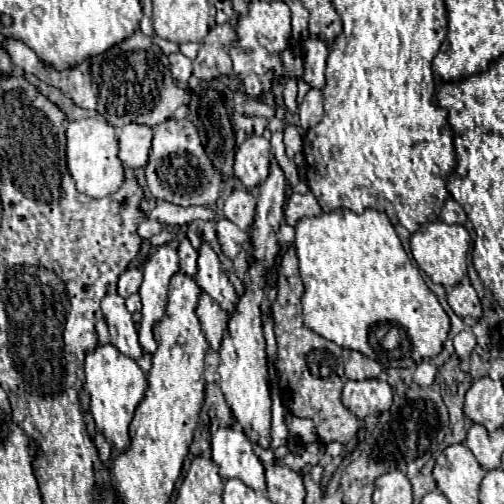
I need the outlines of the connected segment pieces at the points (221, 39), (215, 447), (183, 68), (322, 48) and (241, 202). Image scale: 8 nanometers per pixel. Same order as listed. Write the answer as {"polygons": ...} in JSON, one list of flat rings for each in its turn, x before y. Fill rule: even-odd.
{"polygons":[[[233,16,229,22,217,24,215,28,209,30,209,36,205,36,205,40,201,42,201,50,193,60,193,76,197,76,199,80,229,76,241,82,233,74,231,58,229,58,229,48,237,38,235,28,237,28,237,18]],[[219,428,211,440,211,452,223,480,239,478,255,492,265,492,263,464,253,454,253,446,241,430]],[[175,52,175,54,169,54,169,62,171,62,173,78,179,82,187,82,191,76,191,60,181,52]],[[307,40,307,42,303,42,303,60,305,60,303,80,311,88,320,90,324,88,328,54,328,46,325,46,325,42,321,42,321,40]],[[233,190,233,194,225,200,223,214,227,220,235,222,241,230,249,232,255,214,255,198,247,190]]]}

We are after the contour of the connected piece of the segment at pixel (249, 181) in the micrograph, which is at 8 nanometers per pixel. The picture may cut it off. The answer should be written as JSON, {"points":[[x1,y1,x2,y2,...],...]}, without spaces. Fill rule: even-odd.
{"points":[[249,136,235,154,235,176,241,180,243,186,253,188,269,176,273,152,269,140,263,136]]}

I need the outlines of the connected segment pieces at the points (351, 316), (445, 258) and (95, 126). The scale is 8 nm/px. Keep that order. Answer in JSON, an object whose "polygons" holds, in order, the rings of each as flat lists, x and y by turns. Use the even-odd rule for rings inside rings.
{"polygons":[[[335,208,319,216,301,218,295,226,295,250,299,258,299,272,305,286,301,304,305,326,315,334,343,346,357,350,371,360,377,360,383,368,395,362,397,368,407,368,419,358,433,358,441,352,449,334,449,316,441,308,437,296,427,288,419,268,405,254,401,240,395,234,393,224,385,212,367,208,363,214,355,214,349,208],[389,328,397,328,399,346,387,350,383,338]],[[427,222,421,224,415,234,409,238,411,254,417,266,435,282,445,288,459,284,467,276,467,248,469,248,469,232,461,224,445,224,445,222]],[[83,118,67,124,67,170,77,184,77,190,91,196,103,198,117,192,123,184,125,170,117,160,115,128,105,124,103,118]]]}

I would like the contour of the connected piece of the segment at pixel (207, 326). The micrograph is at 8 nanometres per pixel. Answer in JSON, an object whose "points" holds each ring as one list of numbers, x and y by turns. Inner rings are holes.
{"points":[[201,292,199,306,197,306,197,318,205,330,209,344,213,348,219,348,223,332,225,332,225,324,229,322,229,314,223,312,219,304,207,292]]}

